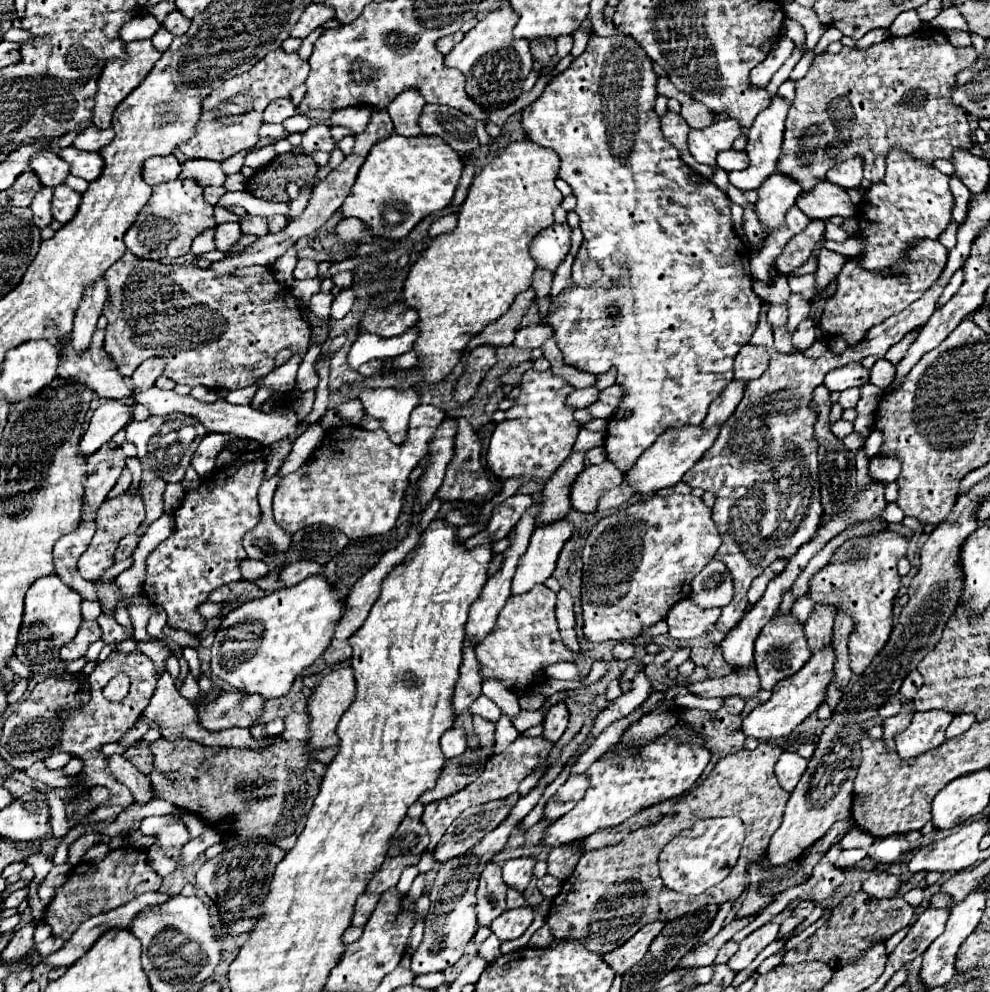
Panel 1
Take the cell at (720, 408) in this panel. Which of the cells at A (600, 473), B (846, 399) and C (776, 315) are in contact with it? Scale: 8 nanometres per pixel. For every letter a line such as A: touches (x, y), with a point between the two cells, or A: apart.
A: apart
B: apart
C: apart

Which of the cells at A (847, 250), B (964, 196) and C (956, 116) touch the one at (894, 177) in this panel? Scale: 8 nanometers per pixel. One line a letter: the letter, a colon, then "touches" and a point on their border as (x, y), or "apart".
A: touches (861, 242)
B: touches (953, 197)
C: touches (905, 151)

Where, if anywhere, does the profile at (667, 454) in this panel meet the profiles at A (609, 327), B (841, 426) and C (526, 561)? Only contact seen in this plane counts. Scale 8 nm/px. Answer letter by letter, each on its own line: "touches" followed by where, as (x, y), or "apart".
A: touches (658, 436)
B: apart
C: apart

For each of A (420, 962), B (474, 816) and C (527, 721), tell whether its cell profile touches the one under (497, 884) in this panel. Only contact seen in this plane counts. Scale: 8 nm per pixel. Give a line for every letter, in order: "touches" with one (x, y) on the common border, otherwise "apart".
A: touches (476, 890)
B: apart
C: apart

